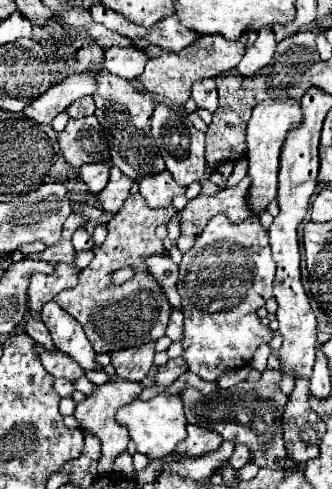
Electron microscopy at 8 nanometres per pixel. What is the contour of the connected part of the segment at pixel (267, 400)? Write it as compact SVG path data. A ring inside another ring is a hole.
M264 370L262 380L258 382L240 382L238 386L230 390L216 390L212 394L202 394L196 388L186 386L180 392L184 414L190 424L194 426L206 426L222 438L232 442L244 442L252 448L252 460L260 468L270 470L282 470L282 462L286 462L286 448L282 442L282 410L288 402L288 396L284 396L278 388L282 374L274 370Z

